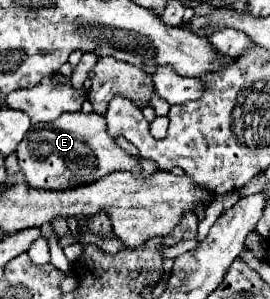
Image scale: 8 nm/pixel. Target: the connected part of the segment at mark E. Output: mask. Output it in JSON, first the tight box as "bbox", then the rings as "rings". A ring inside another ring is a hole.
{"bbox":[17,112,159,188],"rings":[[[67,112],[53,122],[33,126],[25,140],[17,148],[19,166],[29,184],[35,188],[75,188],[83,184],[91,184],[105,174],[111,172],[131,172],[133,176],[151,176],[159,168],[155,160],[131,156],[125,152],[115,138],[107,134],[107,122],[99,114],[83,114],[83,112]]]}

